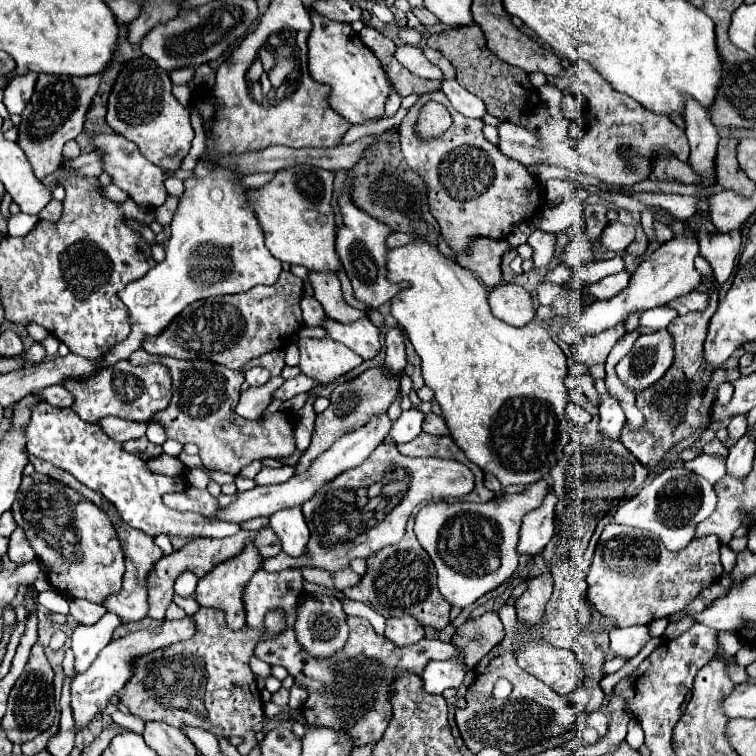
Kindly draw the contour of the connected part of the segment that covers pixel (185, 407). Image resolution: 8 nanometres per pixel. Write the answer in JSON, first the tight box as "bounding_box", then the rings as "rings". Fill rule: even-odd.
{"bounding_box":[132,349,296,475],"rings":[[[142,349],[134,351],[132,355],[134,365],[146,365],[154,361],[164,363],[174,379],[174,395],[170,407],[154,415],[154,419],[164,423],[168,439],[198,445],[200,459],[206,469],[238,475],[254,459],[266,459],[266,457],[282,459],[282,457],[290,457],[296,451],[296,437],[294,437],[296,423],[290,413],[276,411],[264,417],[262,421],[250,421],[236,415],[234,407],[238,397],[238,371],[206,361],[190,363],[172,357],[158,357]]]}

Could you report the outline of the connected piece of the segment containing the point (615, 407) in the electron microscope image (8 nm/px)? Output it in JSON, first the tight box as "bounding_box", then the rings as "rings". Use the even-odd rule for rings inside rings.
{"bounding_box":[596,381,626,441],"rings":[[[596,381],[596,389],[598,389],[600,397],[602,397],[598,431],[602,433],[602,437],[606,437],[610,441],[620,441],[620,433],[622,433],[622,427],[626,423],[626,417],[624,417],[624,413],[620,409],[618,401],[608,395],[604,381]]]}

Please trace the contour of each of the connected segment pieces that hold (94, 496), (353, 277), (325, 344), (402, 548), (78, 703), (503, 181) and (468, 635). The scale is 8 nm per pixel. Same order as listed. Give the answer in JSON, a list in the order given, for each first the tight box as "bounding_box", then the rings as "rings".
[{"bounding_box":[28,455,164,623],"rings":[[[28,455],[28,461],[34,465],[34,469],[36,469],[38,473],[50,475],[50,477],[56,479],[56,481],[66,483],[68,487],[76,489],[76,491],[78,491],[80,495],[84,495],[86,499],[94,501],[100,509],[104,509],[104,513],[110,517],[110,521],[112,521],[112,525],[114,525],[114,529],[116,529],[116,533],[118,533],[118,539],[120,539],[120,545],[122,545],[122,551],[124,551],[124,557],[126,557],[126,575],[124,575],[124,583],[122,583],[122,593],[120,593],[120,595],[114,595],[114,597],[110,597],[110,599],[106,599],[106,605],[104,605],[104,607],[106,607],[110,613],[120,615],[122,623],[128,623],[128,621],[142,621],[144,617],[148,617],[148,577],[150,577],[150,573],[154,571],[154,565],[164,557],[164,551],[158,549],[158,547],[150,541],[150,537],[144,535],[142,531],[132,529],[132,527],[126,527],[126,523],[122,523],[122,519],[118,519],[116,507],[114,507],[110,501],[102,499],[102,495],[98,495],[96,491],[90,491],[86,485],[78,483],[78,479],[74,479],[74,475],[70,475],[70,473],[66,473],[66,471],[54,467],[52,463],[44,463],[42,459],[38,459],[38,457],[34,457],[34,455]]]},{"bounding_box":[336,189,400,309],"rings":[[[346,189],[340,199],[340,209],[342,209],[342,217],[344,217],[344,227],[336,235],[336,251],[348,273],[348,279],[352,283],[354,297],[358,301],[362,301],[366,307],[376,309],[376,307],[388,303],[400,291],[398,285],[394,285],[386,279],[384,259],[386,259],[386,251],[388,251],[386,235],[390,233],[390,229],[382,227],[382,223],[378,223],[376,219],[370,219],[370,215],[362,215],[362,211],[358,211],[358,207],[354,207],[354,203],[350,203],[350,191],[346,191]]]},{"bounding_box":[298,337,364,383],"rings":[[[302,337],[298,341],[300,349],[300,371],[318,379],[320,383],[330,383],[340,375],[358,367],[364,359],[356,355],[346,345],[334,341],[332,337],[312,339]]]},{"bounding_box":[344,517,450,631],"rings":[[[412,517],[408,521],[408,529],[402,543],[382,549],[378,555],[374,555],[374,559],[368,559],[366,563],[368,563],[366,575],[360,579],[358,587],[344,591],[346,597],[372,607],[384,617],[410,615],[422,627],[432,627],[436,631],[442,631],[444,627],[450,625],[450,605],[438,593],[434,563],[418,545],[418,539],[412,531]]]},{"bounding_box":[70,617,194,733],"rings":[[[184,617],[180,621],[164,621],[160,627],[156,629],[148,629],[148,631],[136,631],[136,633],[130,633],[122,639],[114,639],[110,641],[102,651],[100,655],[96,657],[96,661],[90,665],[90,669],[86,673],[80,673],[72,679],[72,685],[70,685],[70,695],[72,695],[72,713],[74,713],[74,721],[76,721],[76,733],[80,731],[80,727],[86,727],[98,713],[104,711],[108,699],[118,693],[124,683],[130,679],[132,671],[130,671],[130,663],[144,655],[144,653],[150,653],[150,649],[158,649],[158,647],[166,647],[166,645],[172,645],[176,641],[182,641],[182,639],[188,639],[194,635],[194,625],[190,621],[190,617]]]},{"bounding_box":[398,91,542,253],"rings":[[[442,91],[420,95],[398,125],[398,137],[408,167],[420,175],[426,185],[428,209],[438,221],[448,245],[460,253],[474,235],[506,239],[514,231],[514,225],[522,221],[530,223],[542,209],[542,189],[538,179],[532,177],[522,163],[502,155],[500,149],[494,149],[482,133],[482,119],[468,119],[454,109],[448,109],[452,127],[444,135],[432,141],[420,141],[414,133],[414,123],[420,107],[428,101],[438,101],[446,109],[450,107],[450,101]]]},{"bounding_box":[452,611,504,667],"rings":[[[494,611],[480,615],[478,619],[468,619],[452,637],[452,643],[464,653],[464,661],[474,667],[482,655],[486,655],[494,645],[504,639],[502,621]]]}]

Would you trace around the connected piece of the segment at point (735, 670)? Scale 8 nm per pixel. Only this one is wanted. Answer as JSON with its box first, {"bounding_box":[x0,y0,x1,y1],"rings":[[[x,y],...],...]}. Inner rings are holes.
{"bounding_box":[728,665,748,685],"rings":[[[730,665],[730,667],[728,667],[728,675],[730,675],[730,679],[732,679],[736,685],[748,681],[746,667],[740,667],[740,665]]]}

